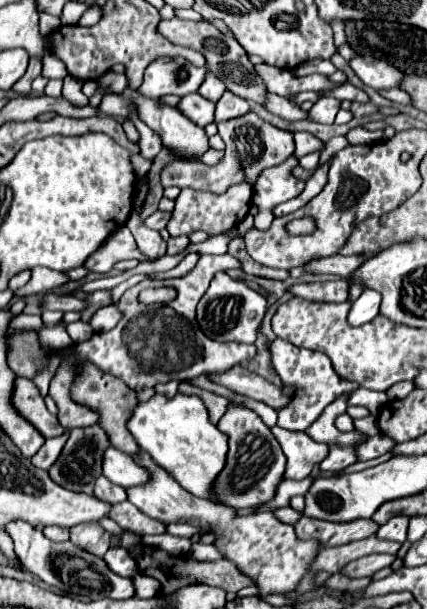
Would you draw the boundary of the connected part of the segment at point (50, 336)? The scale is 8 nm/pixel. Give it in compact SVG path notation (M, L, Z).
M67 312L64 314L61 322L55 328L41 328L37 332L39 344L43 348L64 349L70 347L73 342L67 334L66 326L70 323L79 321L81 314L78 312Z

